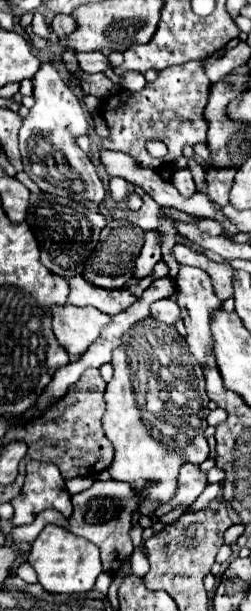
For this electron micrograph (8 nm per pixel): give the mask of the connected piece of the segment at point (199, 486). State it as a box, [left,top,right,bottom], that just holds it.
[155,465,207,514]

